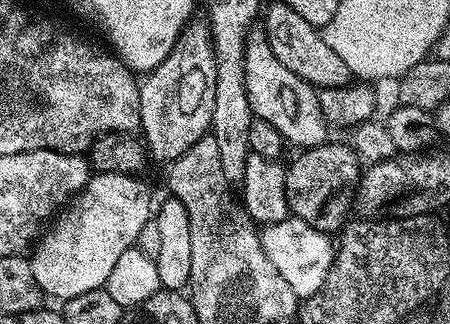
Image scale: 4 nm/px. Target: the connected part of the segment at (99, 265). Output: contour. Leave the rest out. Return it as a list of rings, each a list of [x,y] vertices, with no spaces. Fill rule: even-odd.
[[[93,173],[84,189],[55,215],[51,225],[39,235],[30,254],[34,280],[38,280],[41,291],[47,297],[49,294],[52,298],[67,300],[74,296],[82,296],[82,292],[101,289],[105,285],[118,256],[136,246],[142,228],[146,228],[146,224],[153,217],[152,194],[142,179],[143,177],[134,174]]]

